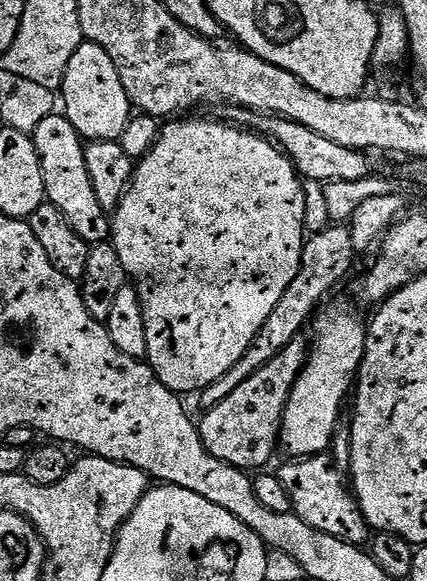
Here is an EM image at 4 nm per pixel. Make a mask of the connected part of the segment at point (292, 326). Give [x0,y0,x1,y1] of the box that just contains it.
[199,225,356,410]

